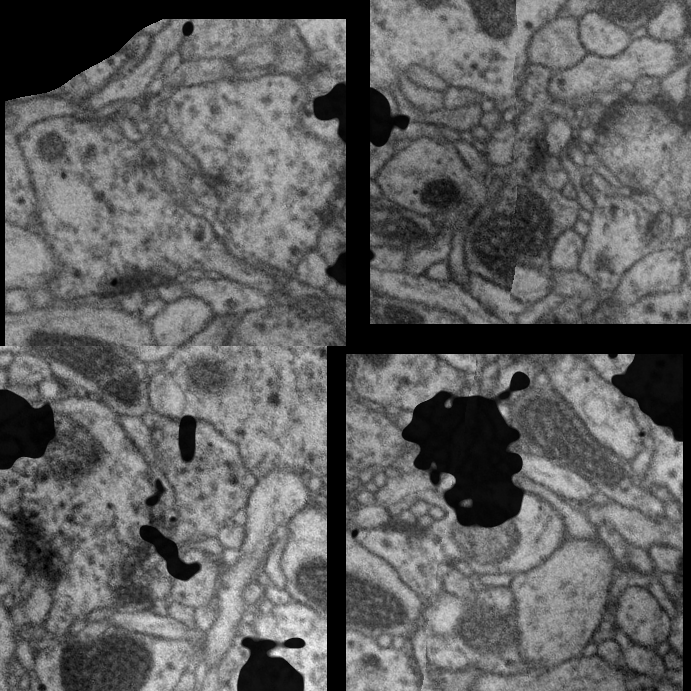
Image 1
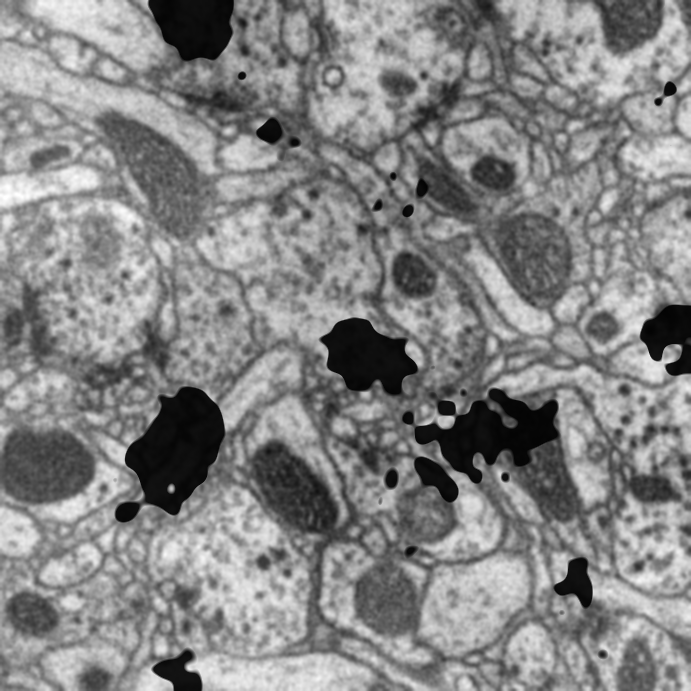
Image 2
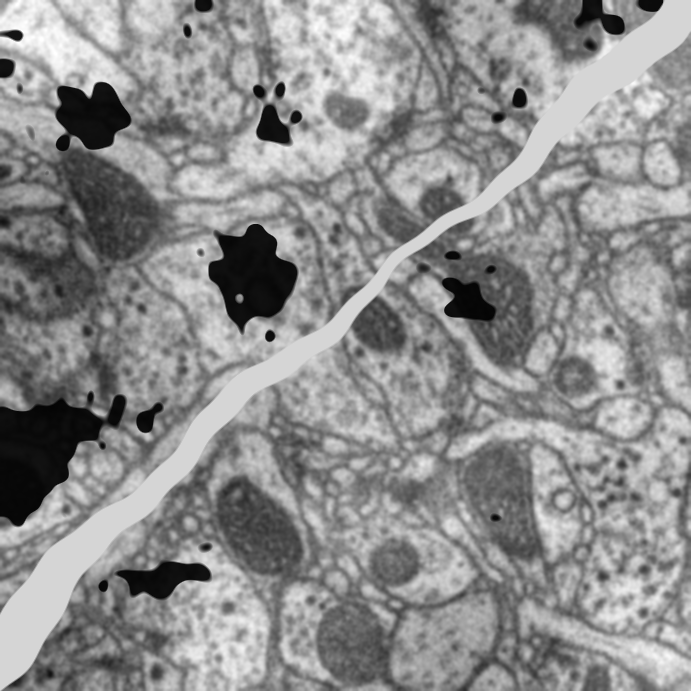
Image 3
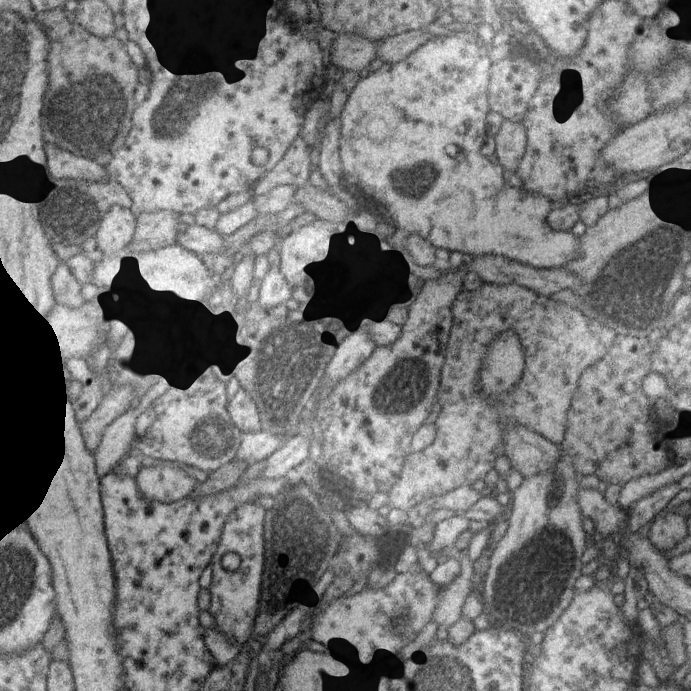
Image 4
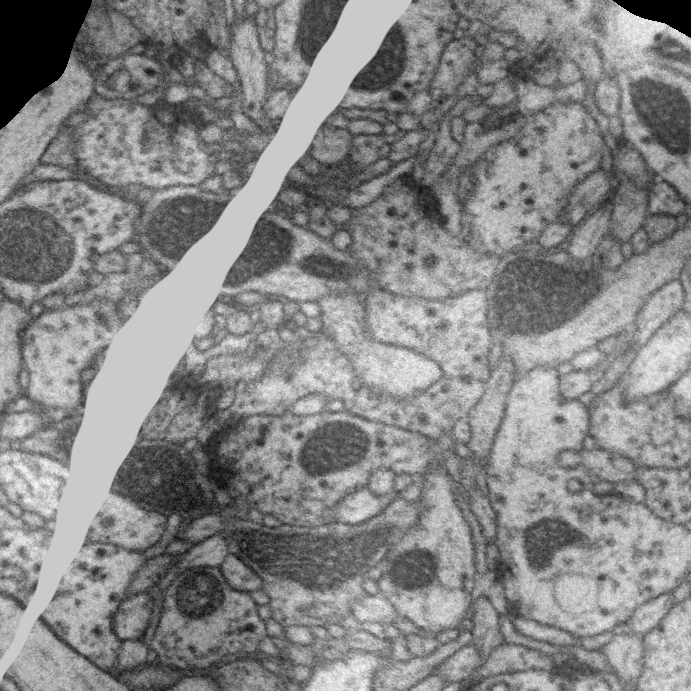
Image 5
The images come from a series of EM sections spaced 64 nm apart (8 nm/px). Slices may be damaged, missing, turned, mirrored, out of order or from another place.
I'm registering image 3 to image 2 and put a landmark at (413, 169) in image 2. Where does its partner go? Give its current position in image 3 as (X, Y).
(365, 203)

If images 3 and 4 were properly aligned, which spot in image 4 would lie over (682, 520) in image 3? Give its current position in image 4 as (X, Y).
(111, 590)

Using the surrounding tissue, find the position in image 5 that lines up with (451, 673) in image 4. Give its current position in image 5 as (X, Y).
(56, 249)

